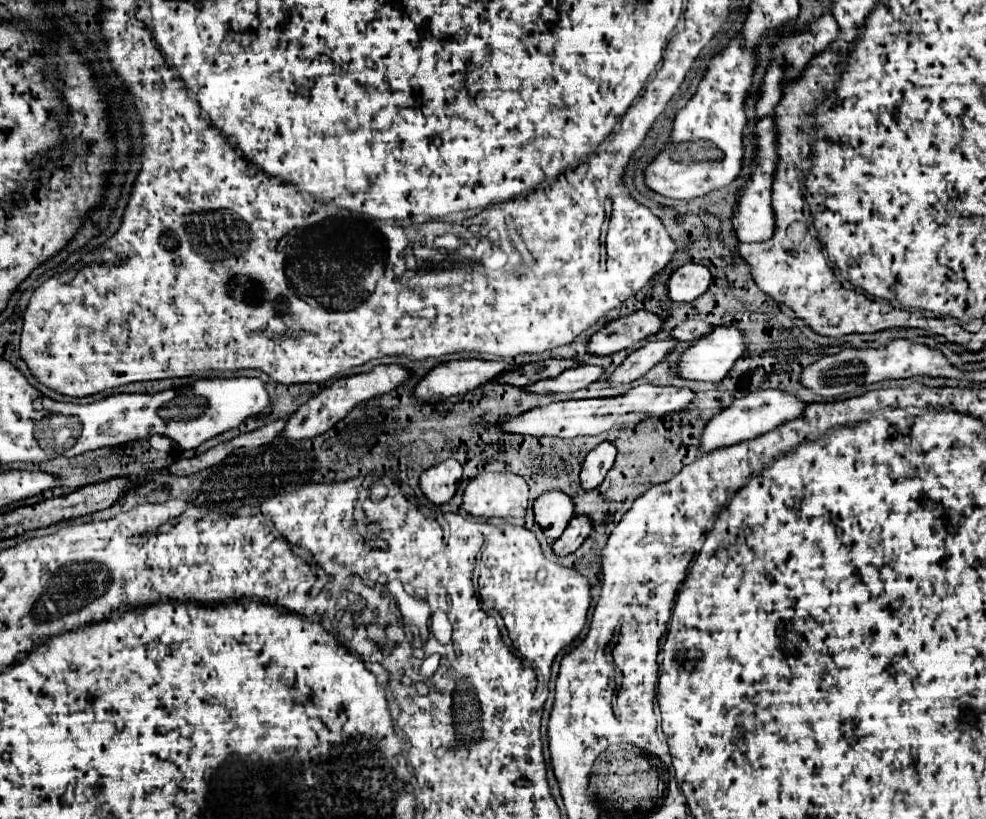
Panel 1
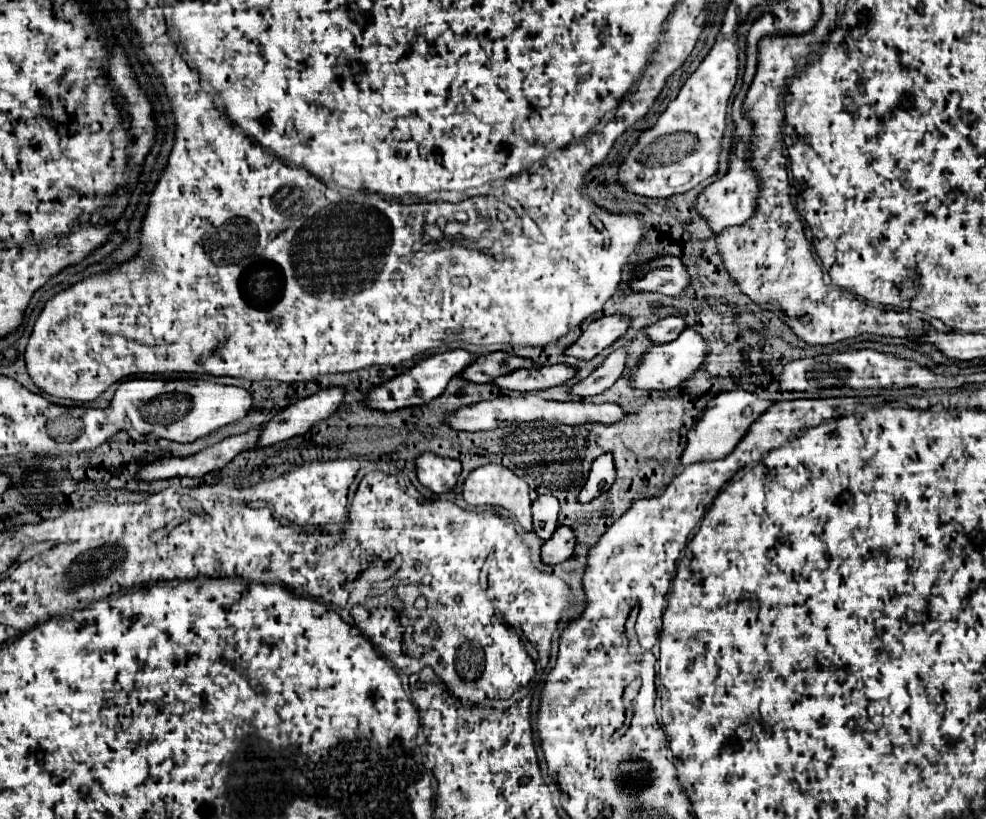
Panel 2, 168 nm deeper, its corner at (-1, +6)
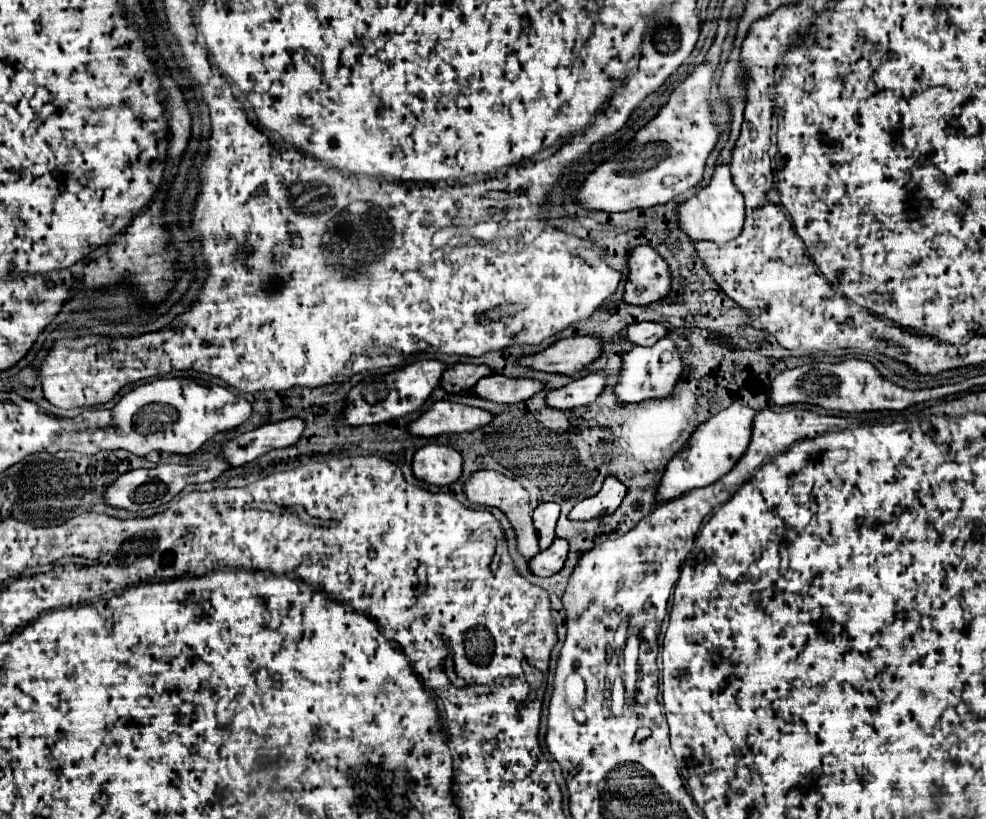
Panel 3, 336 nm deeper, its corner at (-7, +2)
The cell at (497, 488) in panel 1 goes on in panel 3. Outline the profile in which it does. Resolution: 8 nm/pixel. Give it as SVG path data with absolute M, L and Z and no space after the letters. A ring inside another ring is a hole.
M476 471L472 473L466 481L464 481L464 489L462 489L468 497L470 503L476 505L490 505L500 509L502 513L506 513L508 521L512 523L514 531L516 531L516 541L518 541L518 551L522 557L530 559L534 557L540 549L538 549L538 537L534 531L534 523L532 523L532 509L530 509L530 501L528 501L528 491L514 479L498 473L498 471Z

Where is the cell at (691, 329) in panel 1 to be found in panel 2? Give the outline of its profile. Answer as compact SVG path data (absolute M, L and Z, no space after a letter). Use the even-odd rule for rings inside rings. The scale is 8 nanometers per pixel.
M664 317L648 325L646 335L656 343L668 343L668 341L674 341L676 335L680 335L684 329L686 329L686 323L682 317Z

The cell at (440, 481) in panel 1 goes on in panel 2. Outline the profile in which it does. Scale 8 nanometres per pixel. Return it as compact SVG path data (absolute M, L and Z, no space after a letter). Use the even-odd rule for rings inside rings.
M424 453L416 459L416 473L418 471L420 471L418 479L424 487L428 487L434 493L446 493L452 491L458 481L460 461Z

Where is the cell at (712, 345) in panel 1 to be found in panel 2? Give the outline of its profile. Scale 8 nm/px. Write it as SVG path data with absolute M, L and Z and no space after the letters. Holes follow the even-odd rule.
M686 329L686 331L682 331L682 335L678 339L664 343L664 345L656 345L646 353L644 361L640 361L636 373L632 375L632 385L642 387L642 389L660 389L660 391L678 387L680 383L688 381L702 367L706 353L708 353L708 341L698 331Z

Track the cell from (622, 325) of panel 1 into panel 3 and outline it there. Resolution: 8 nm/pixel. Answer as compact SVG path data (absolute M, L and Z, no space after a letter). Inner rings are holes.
M598 337L560 339L540 353L520 357L518 365L546 371L546 373L576 375L582 367L598 359L600 349L602 349L602 343Z

